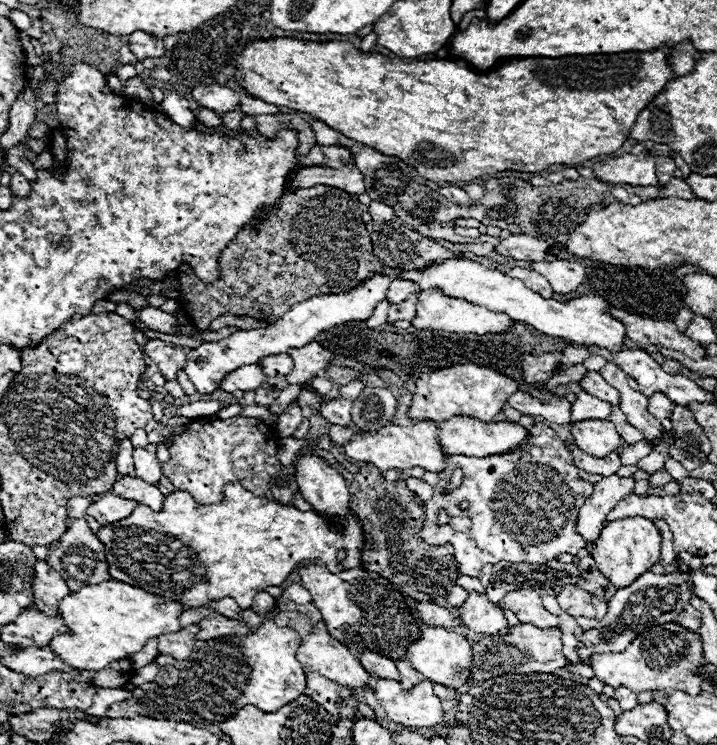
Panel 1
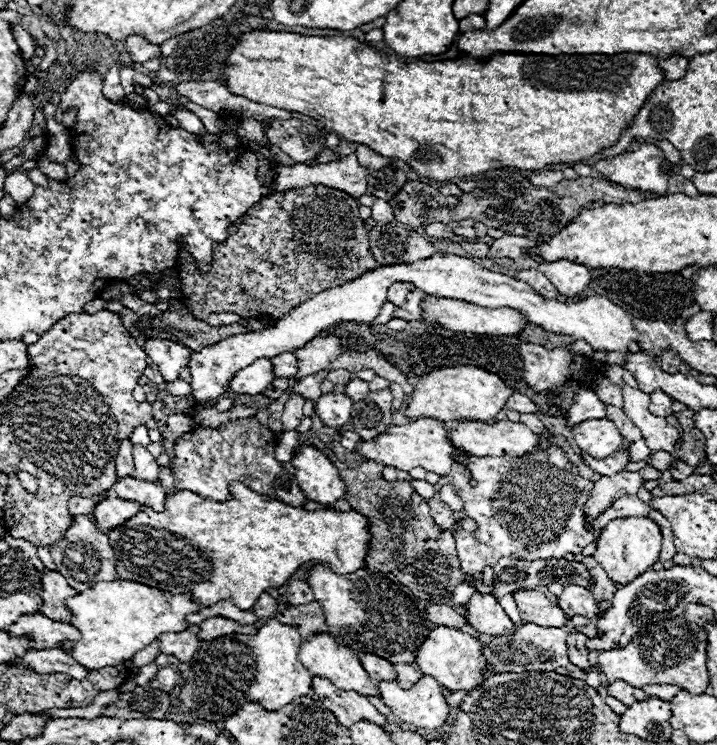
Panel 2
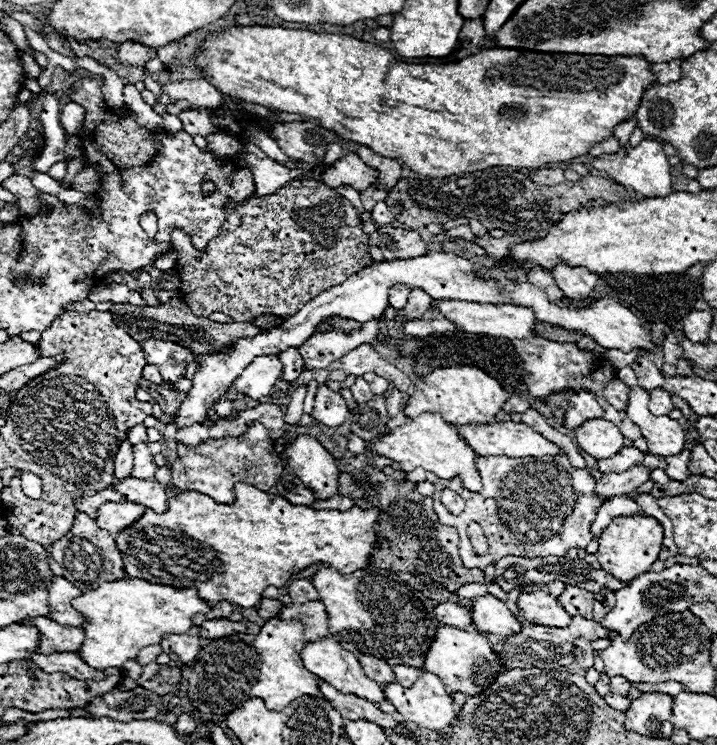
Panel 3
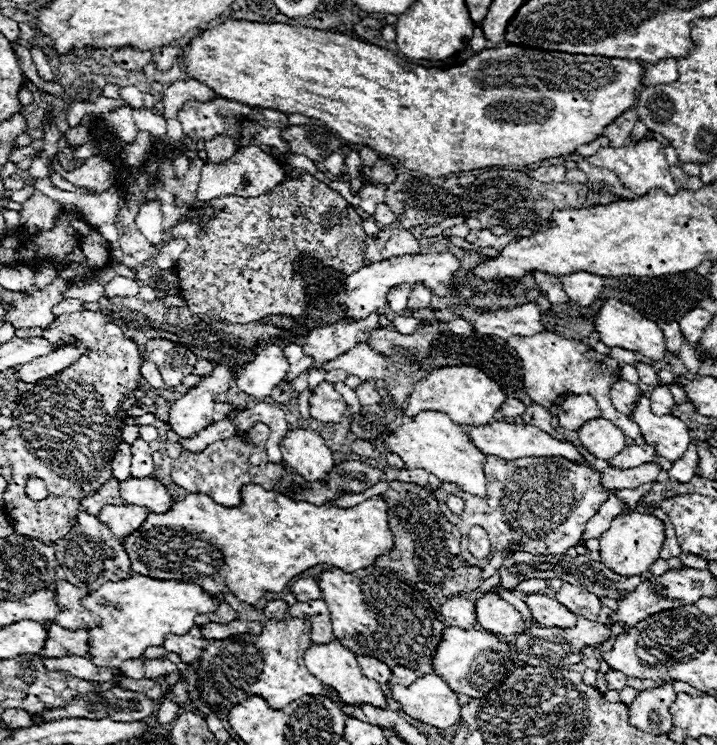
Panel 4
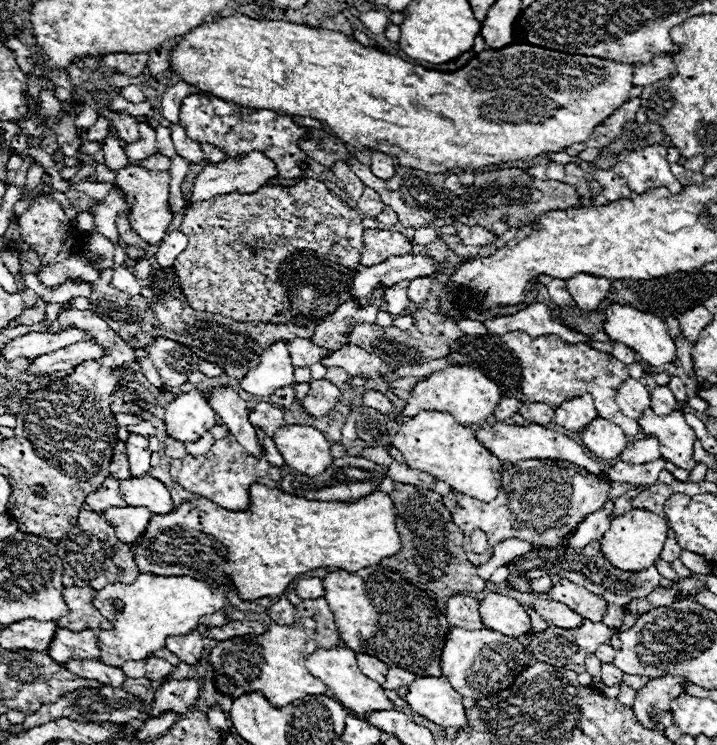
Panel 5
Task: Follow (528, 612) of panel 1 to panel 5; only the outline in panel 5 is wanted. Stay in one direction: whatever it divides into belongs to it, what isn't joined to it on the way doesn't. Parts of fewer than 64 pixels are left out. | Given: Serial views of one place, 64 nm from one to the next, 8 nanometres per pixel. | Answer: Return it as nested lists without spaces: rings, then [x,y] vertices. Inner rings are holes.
[[[538,600],[534,610],[550,624],[558,628],[576,628],[584,620],[580,614],[576,614],[572,608],[564,606],[556,600]]]

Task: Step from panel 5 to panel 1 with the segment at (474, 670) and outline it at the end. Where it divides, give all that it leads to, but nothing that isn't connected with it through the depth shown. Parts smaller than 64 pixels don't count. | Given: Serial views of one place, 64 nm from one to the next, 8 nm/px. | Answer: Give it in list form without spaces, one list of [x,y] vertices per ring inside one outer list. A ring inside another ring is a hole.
[[[426,628],[422,638],[408,646],[408,662],[428,680],[448,686],[448,688],[460,688],[470,682],[470,668],[472,668],[472,642],[452,630],[446,628]]]

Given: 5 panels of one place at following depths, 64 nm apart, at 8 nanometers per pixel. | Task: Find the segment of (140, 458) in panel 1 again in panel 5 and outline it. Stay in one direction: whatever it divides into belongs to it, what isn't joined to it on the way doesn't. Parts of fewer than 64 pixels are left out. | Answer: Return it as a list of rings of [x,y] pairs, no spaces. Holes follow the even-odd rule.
[[[130,434],[130,438],[126,440],[126,454],[130,464],[130,474],[142,478],[150,470],[148,440],[142,434]]]

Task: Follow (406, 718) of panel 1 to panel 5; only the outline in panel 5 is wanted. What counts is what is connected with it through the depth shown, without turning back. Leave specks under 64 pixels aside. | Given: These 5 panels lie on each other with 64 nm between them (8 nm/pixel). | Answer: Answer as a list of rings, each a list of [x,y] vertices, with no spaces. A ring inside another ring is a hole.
[[[446,676],[416,678],[410,686],[400,688],[398,694],[416,714],[432,720],[434,724],[452,728],[468,726],[462,694],[452,688]]]

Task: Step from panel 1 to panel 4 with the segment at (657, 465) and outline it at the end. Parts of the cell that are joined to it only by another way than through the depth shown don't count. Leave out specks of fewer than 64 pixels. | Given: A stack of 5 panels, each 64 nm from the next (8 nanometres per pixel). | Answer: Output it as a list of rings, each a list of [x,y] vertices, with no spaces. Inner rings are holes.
[[[692,442],[692,448],[686,450],[684,456],[678,462],[674,462],[672,470],[668,470],[670,480],[676,482],[688,482],[695,475],[695,468],[698,464],[698,456],[696,456],[696,442]]]

